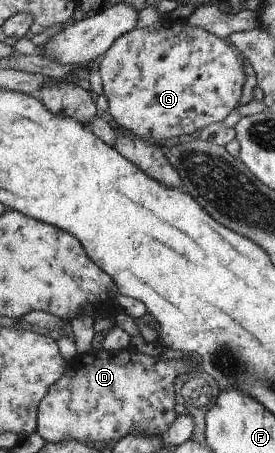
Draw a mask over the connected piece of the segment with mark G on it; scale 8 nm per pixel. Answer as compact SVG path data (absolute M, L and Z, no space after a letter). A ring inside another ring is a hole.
M162 19L152 27L123 33L104 52L104 57L97 66L108 113L116 125L150 143L165 145L179 138L189 138L206 125L222 121L237 107L246 79L244 65L238 56L230 45L214 33L190 27L183 20Z

